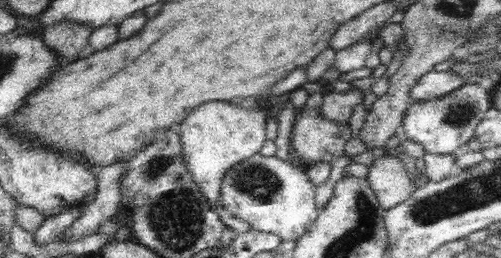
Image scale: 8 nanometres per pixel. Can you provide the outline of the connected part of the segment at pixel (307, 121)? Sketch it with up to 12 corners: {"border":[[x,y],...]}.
{"border":[[317,109],[297,113],[290,135],[305,162],[346,152],[341,126]]}

